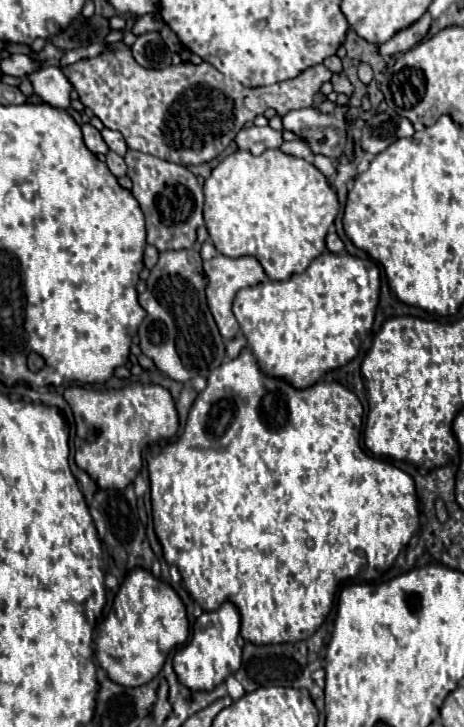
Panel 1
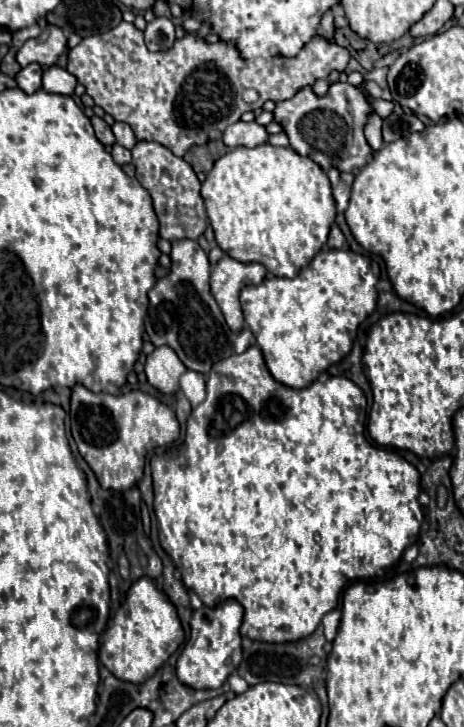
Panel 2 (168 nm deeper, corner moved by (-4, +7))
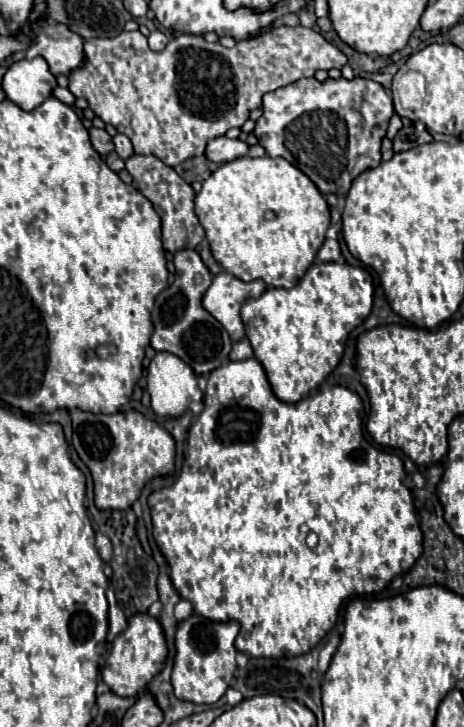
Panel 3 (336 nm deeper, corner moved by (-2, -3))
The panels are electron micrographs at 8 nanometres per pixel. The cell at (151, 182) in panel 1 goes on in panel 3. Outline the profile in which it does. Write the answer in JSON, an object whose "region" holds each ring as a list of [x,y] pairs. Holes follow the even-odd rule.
{"region":[[[133,154],[127,162],[125,162],[127,172],[133,178],[133,188],[139,190],[145,198],[151,200],[155,212],[161,218],[163,224],[163,248],[171,254],[175,254],[177,250],[183,248],[195,248],[203,238],[205,238],[205,230],[199,224],[197,216],[195,216],[195,192],[193,188],[169,166],[165,166],[159,158],[155,156],[141,156],[141,154]]]}

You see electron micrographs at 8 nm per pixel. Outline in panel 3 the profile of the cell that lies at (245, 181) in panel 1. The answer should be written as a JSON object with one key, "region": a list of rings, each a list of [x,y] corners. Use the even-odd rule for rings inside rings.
{"region":[[[237,158],[221,164],[195,196],[195,214],[205,228],[211,252],[223,270],[243,282],[263,280],[275,288],[293,288],[313,264],[329,228],[329,206],[317,186],[293,164],[283,158]]]}

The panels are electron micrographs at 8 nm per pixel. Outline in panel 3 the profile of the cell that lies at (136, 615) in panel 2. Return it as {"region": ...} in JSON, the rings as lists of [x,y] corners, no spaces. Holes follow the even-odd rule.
{"region":[[[135,614],[129,620],[129,628],[113,640],[111,654],[107,656],[103,668],[103,682],[117,696],[137,696],[141,690],[147,688],[153,676],[161,672],[165,658],[167,658],[167,644],[161,624],[149,614]]]}

